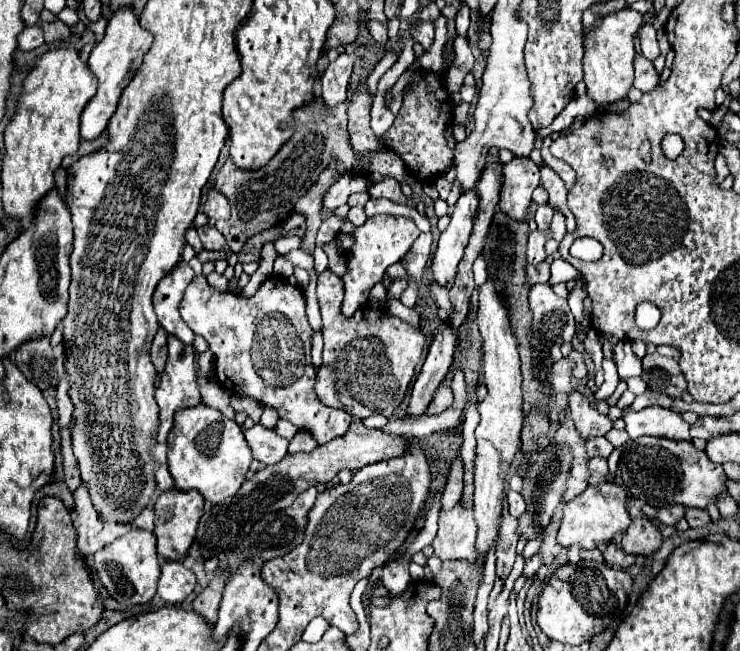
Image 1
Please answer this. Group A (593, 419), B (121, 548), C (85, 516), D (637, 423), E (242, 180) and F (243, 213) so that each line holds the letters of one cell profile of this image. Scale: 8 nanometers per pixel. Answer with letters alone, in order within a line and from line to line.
A
B
C
D
E F

